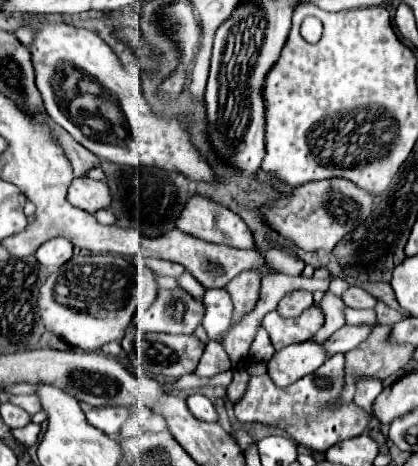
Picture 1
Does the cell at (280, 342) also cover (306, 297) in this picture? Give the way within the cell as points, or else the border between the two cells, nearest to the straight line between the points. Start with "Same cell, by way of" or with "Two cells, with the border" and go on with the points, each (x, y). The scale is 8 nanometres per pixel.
Two cells, with the border (276, 311), (283, 318), (293, 319), (298, 318), (305, 310), (307, 310), (307, 308), (313, 307), (314, 305)

